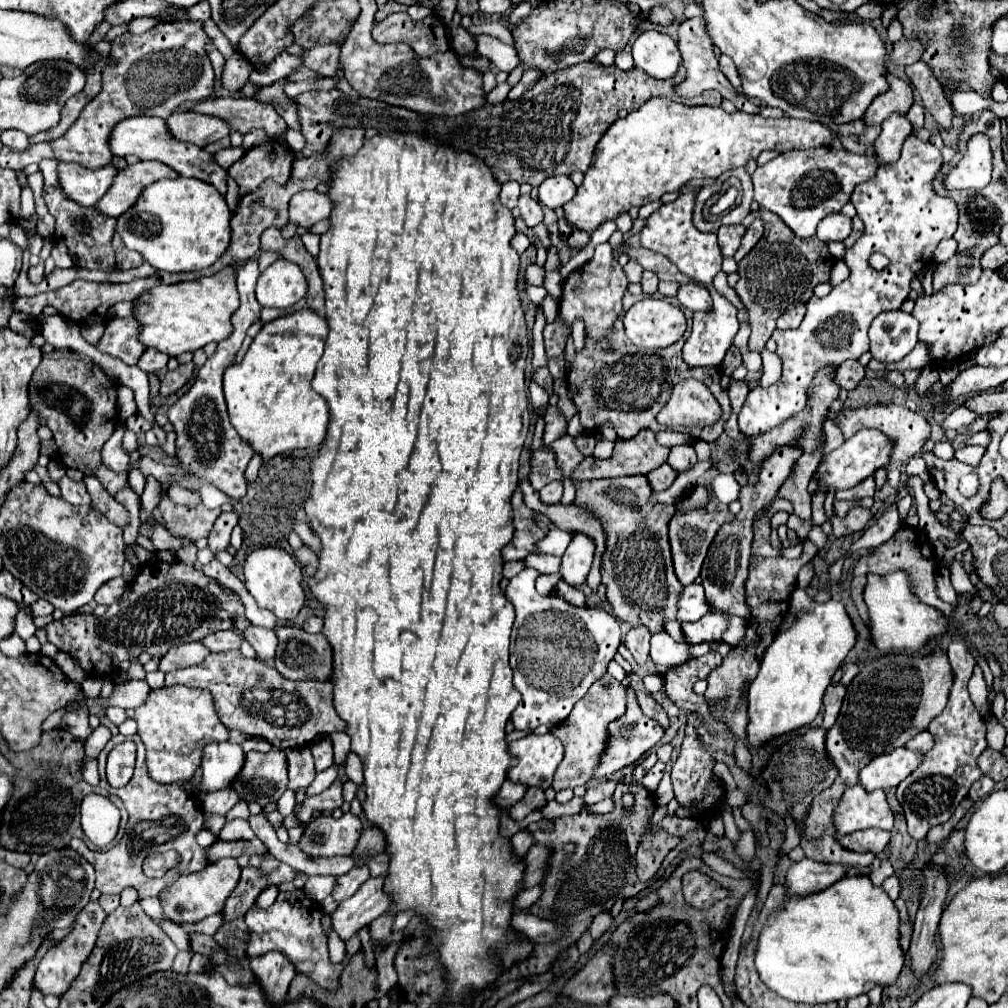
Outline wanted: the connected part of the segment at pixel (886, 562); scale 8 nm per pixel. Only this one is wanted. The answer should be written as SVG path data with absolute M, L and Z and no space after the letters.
M901 527L887 543L879 545L875 549L875 553L871 557L861 557L859 563L853 567L853 579L851 579L851 599L863 619L863 623L867 627L871 627L871 621L869 621L869 615L867 615L867 607L863 603L863 587L865 587L865 577L867 575L889 575L893 571L905 571L911 579L911 591L913 595L925 603L925 605L931 605L935 607L937 611L941 611L945 617L949 617L953 611L955 611L955 605L947 605L943 603L937 593L935 593L935 575L937 575L937 561L935 561L935 555L933 555L933 549L929 545L929 539L925 533L921 533L919 529L909 529L909 527Z

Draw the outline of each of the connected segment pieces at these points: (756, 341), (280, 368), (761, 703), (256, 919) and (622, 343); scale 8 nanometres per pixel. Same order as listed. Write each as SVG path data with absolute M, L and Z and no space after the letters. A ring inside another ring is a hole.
M759 209L759 217L765 223L765 233L757 241L757 245L739 261L739 283L735 287L739 299L749 311L751 323L751 337L749 337L749 351L763 351L767 339L775 331L775 319L785 311L795 307L797 303L807 303L813 295L815 285L827 283L831 267L835 263L833 255L829 253L827 245L821 247L817 237L799 239L775 213L767 209ZM811 249L823 249L823 261L813 261L811 255L805 255Z
M295 311L291 315L279 317L271 323L265 323L257 333L253 343L249 345L243 361L239 365L227 367L223 375L223 391L229 407L229 417L239 437L249 443L249 447L261 455L261 469L265 469L267 461L295 449L317 449L323 443L323 435L327 433L327 403L323 397L311 389L311 379L315 375L317 363L323 355L323 343L327 337L327 323L323 323L321 315L315 311Z
M795 589L791 595L789 613L795 617L787 631L781 631L761 659L757 679L749 685L749 725L747 739L751 747L761 747L775 735L789 733L811 723L819 709L821 697L839 669L847 653L857 641L855 627L839 601L817 603L803 589Z
M302 889L293 892L279 893L277 901L269 909L251 907L247 915L243 917L249 927L249 943L247 943L247 957L261 957L269 951L283 953L293 965L297 975L307 975L313 983L317 983L323 989L335 989L339 987L339 975L349 963L345 959L343 963L329 963L329 951L327 951L327 939L323 935L321 927L321 907L307 907L307 899L310 899Z
M621 323L615 325L613 335L609 335L607 341L607 345L613 345L615 351L603 351L601 347L607 347L603 343L605 341L589 339L589 335L585 333L585 349L575 355L575 361L567 371L567 387L571 391L575 405L579 407L579 421L583 429L593 431L605 423L611 423L619 439L633 439L645 427L657 433L659 431L659 425L655 423L657 413L665 407L671 395L671 387L687 377L695 377L711 389L717 403L721 405L721 419L727 419L731 405L727 399L727 391L721 389L719 385L721 377L719 369L691 371L689 367L683 367L681 343L667 347L663 355L643 353L641 349L635 349L633 343L629 343Z

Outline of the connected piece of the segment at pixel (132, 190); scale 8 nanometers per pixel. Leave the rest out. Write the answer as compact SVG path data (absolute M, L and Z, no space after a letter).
M139 161L127 165L117 171L113 185L103 195L103 199L99 199L95 209L101 211L103 215L119 217L123 211L127 211L127 207L131 207L131 203L135 203L143 187L159 179L175 179L175 177L177 177L175 171L171 171L171 167L163 167L163 163Z

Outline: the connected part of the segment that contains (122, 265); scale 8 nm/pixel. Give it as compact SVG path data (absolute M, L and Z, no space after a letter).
M119 235L113 237L113 249L115 249L115 255L117 255L117 267L121 271L143 265L143 259L141 259L141 255L137 251L129 251L127 247L123 247L123 243L119 243Z

